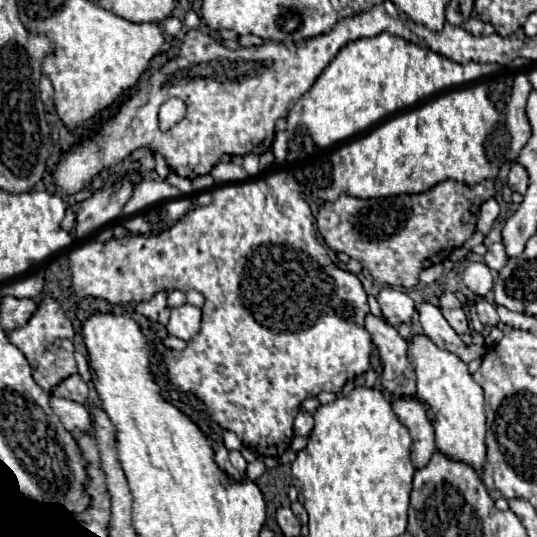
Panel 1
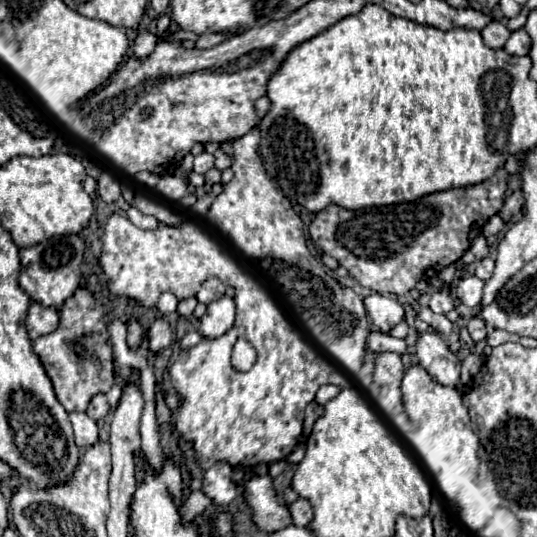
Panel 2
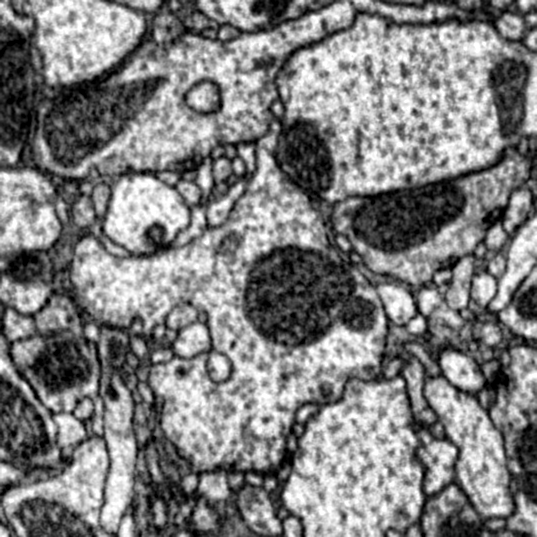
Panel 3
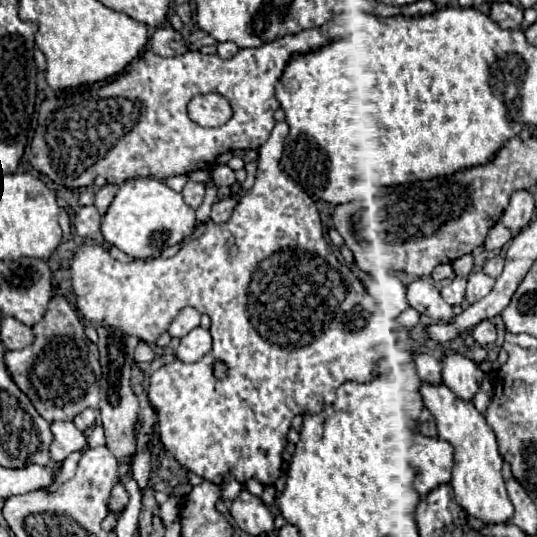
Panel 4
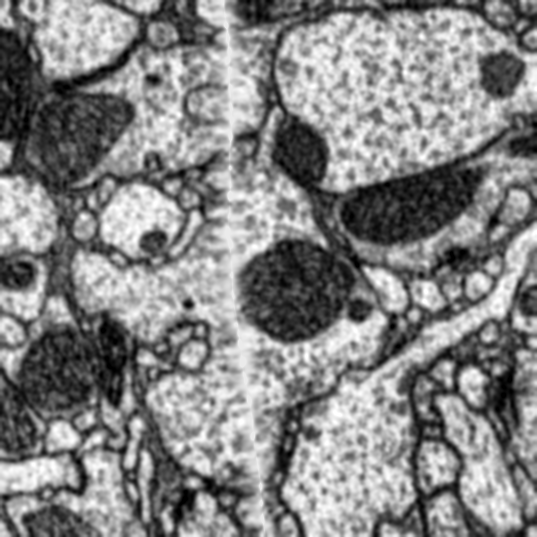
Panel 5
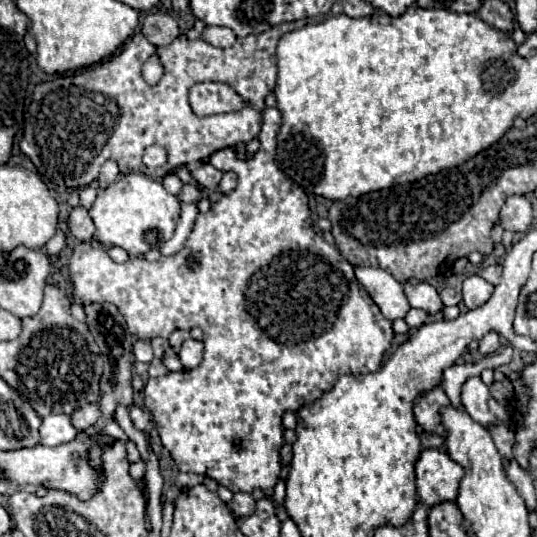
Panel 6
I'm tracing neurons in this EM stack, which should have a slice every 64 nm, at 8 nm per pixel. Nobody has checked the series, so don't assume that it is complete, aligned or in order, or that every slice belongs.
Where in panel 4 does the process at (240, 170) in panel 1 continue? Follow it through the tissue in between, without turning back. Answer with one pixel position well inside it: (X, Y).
(221, 175)

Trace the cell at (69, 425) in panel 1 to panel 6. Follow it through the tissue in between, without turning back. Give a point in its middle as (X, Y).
(56, 430)

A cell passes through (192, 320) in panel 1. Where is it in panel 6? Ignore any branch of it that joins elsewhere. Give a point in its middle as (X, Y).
(192, 352)

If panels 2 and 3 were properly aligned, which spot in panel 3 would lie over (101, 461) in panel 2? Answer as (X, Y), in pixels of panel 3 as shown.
(93, 459)

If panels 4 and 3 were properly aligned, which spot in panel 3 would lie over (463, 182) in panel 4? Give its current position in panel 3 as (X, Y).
(460, 183)

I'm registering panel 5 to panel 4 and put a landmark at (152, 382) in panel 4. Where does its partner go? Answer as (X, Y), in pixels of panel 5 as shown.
(151, 384)

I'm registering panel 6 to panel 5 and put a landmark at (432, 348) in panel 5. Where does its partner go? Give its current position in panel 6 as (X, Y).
(433, 354)

